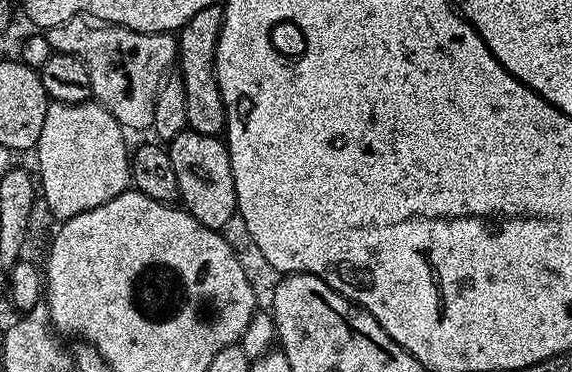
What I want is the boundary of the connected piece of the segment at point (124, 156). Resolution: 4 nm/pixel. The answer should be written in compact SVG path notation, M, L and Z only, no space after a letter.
M90 100L78 105L65 105L52 101L43 120L42 131L35 147L37 154L37 178L43 204L57 217L65 221L71 216L97 208L127 190L131 184L129 172L129 148L125 146L125 130L114 116L98 102Z

